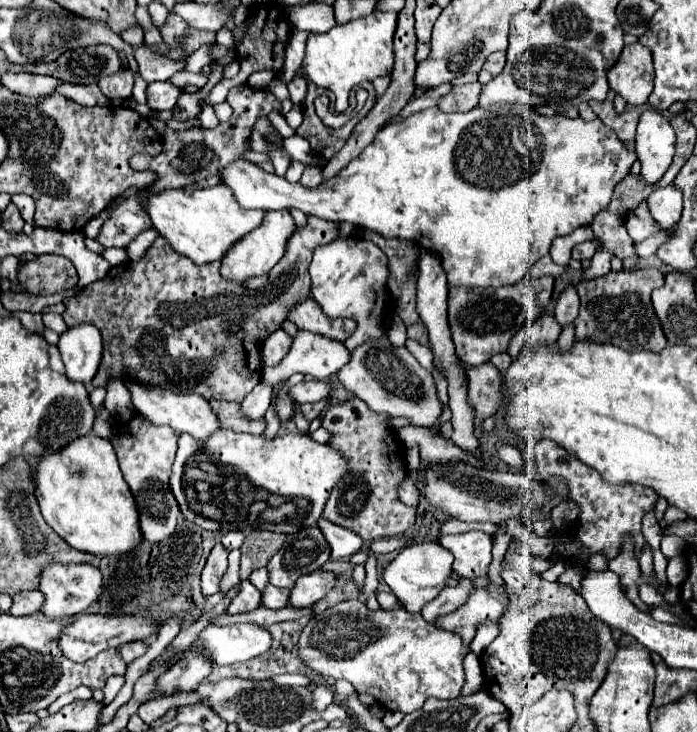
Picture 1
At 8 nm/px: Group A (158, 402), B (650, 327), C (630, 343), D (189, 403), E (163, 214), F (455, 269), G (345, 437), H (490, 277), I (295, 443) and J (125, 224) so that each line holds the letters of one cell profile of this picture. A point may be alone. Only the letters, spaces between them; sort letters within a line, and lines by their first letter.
A D
B C
E
F H
G
I
J

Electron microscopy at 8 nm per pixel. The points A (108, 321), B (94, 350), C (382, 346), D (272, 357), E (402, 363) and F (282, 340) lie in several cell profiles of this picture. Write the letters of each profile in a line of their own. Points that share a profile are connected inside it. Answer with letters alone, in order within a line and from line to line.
A
B
C E
D F

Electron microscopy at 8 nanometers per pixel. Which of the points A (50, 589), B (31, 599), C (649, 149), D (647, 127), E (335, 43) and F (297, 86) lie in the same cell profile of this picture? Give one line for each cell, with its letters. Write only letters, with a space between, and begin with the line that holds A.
A
B
C D
E
F

